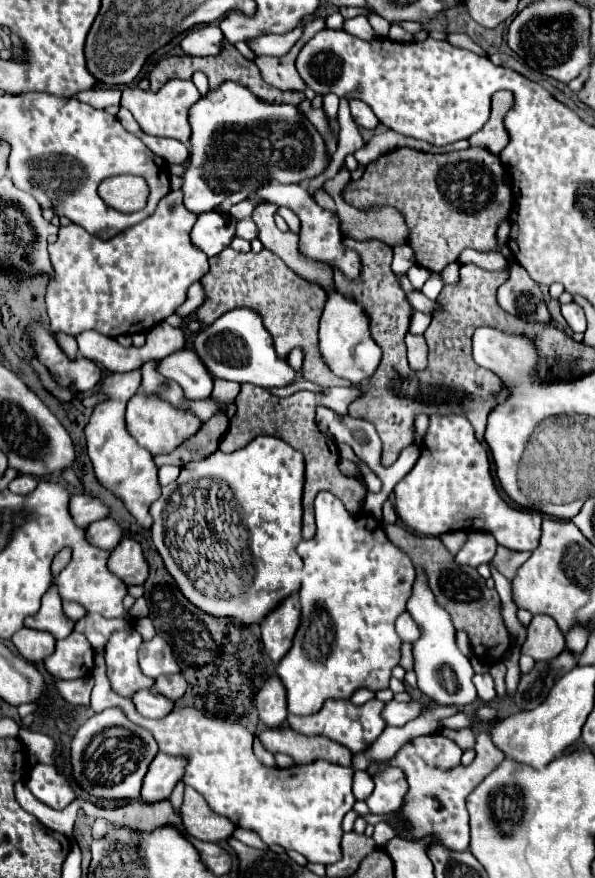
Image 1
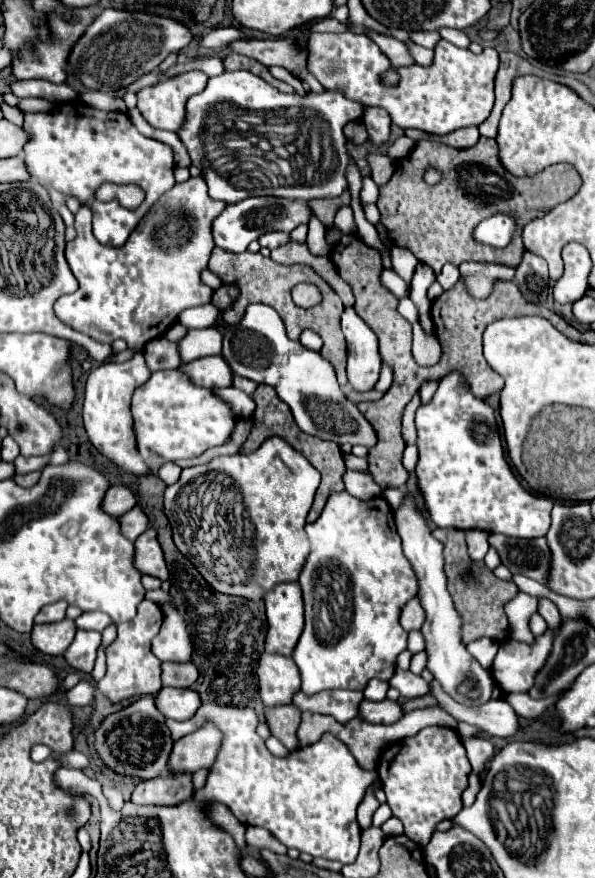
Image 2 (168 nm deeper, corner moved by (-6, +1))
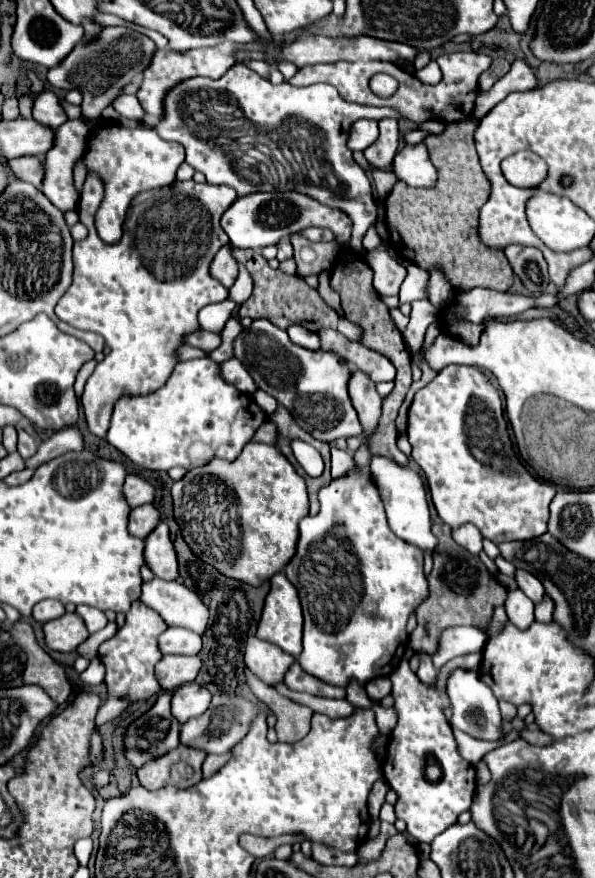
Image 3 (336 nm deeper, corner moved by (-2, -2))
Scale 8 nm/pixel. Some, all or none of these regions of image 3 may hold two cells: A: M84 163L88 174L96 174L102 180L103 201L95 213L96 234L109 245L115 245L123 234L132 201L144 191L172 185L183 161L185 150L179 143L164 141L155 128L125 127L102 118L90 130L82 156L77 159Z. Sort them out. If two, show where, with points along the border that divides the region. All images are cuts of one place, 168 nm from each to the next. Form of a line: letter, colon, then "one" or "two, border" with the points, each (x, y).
A: one

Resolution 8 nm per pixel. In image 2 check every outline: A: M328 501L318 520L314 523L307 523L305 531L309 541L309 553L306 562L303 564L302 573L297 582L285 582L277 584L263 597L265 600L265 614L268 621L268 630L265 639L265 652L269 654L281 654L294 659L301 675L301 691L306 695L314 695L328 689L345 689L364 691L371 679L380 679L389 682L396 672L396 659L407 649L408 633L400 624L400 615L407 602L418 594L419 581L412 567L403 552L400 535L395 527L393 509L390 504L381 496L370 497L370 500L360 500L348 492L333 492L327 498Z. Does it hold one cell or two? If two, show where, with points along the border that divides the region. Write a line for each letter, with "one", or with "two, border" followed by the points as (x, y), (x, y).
A: two, border (297, 580), (304, 604), (304, 625), (290, 654), (291, 656)

